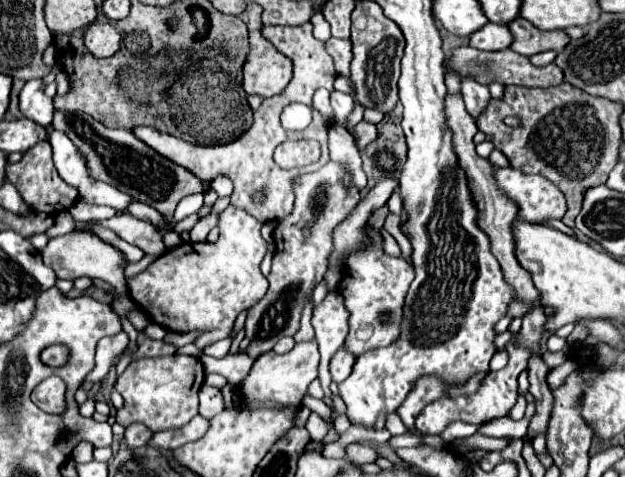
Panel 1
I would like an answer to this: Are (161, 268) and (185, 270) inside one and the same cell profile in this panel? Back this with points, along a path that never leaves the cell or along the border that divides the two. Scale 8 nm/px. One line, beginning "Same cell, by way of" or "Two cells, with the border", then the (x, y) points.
Same cell, by way of (172, 264)

